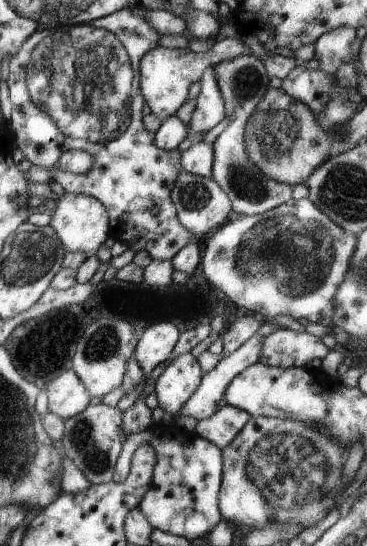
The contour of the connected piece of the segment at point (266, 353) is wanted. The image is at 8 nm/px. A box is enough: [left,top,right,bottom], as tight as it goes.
[259,328,329,369]

